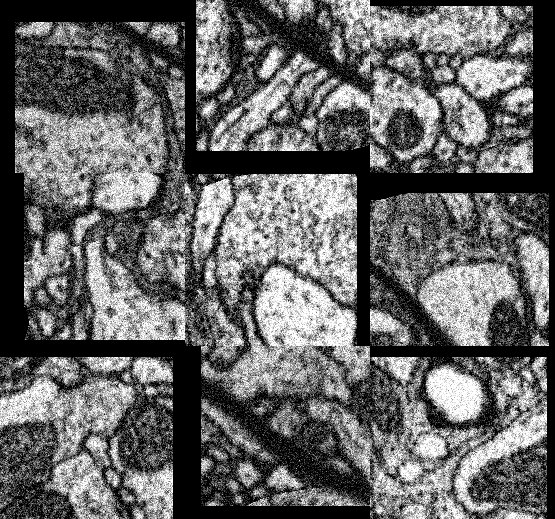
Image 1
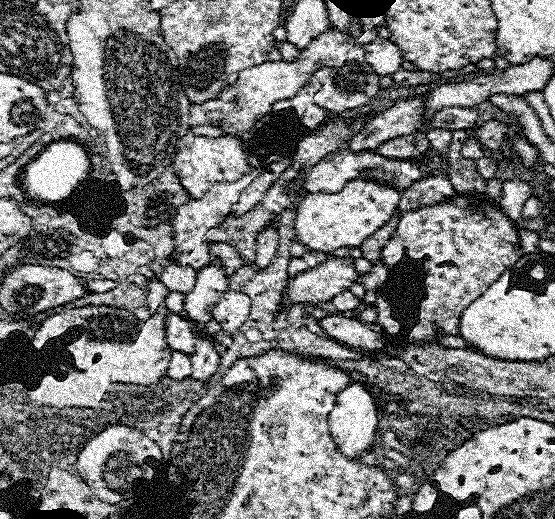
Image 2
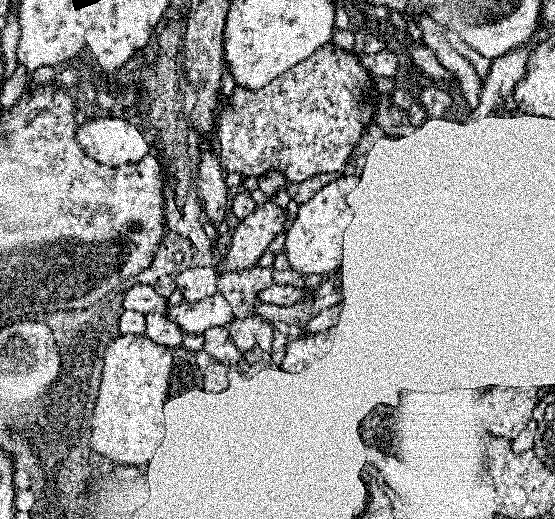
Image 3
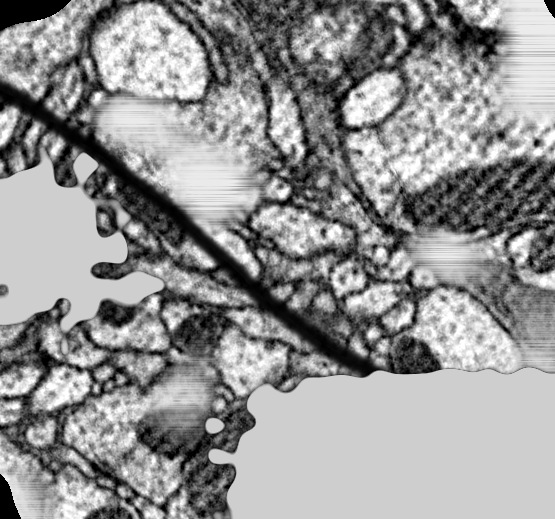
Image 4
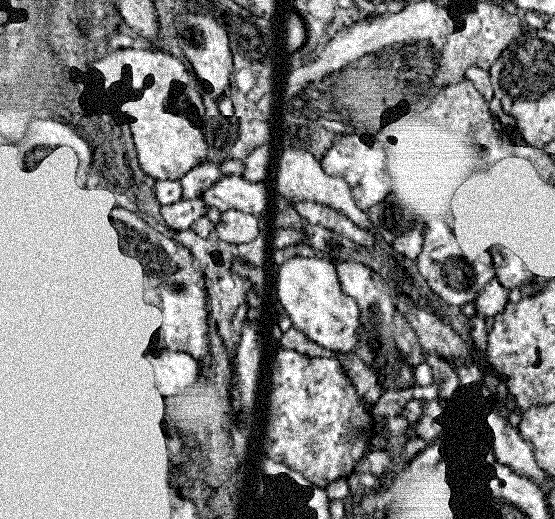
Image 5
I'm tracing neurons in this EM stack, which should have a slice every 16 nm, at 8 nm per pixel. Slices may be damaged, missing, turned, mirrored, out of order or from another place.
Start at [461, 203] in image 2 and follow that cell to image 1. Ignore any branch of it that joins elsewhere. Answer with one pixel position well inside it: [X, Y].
[319, 220]

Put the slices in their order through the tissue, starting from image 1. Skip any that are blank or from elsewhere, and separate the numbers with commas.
1, 4, 5, 3, 2

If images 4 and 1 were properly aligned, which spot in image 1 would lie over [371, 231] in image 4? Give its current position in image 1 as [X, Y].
[176, 94]

